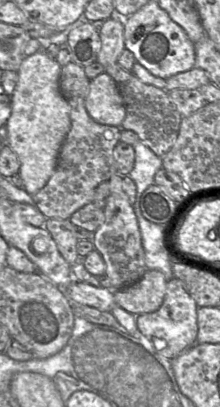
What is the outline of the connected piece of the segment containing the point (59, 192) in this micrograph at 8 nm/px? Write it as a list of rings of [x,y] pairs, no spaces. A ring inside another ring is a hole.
[[[73,62],[62,67],[59,89],[70,106],[71,128],[62,145],[54,173],[47,184],[32,195],[34,206],[47,219],[70,219],[80,208],[93,203],[96,188],[117,174],[114,148],[120,142],[121,127],[103,125],[94,121],[85,107],[90,80],[84,67]]]

